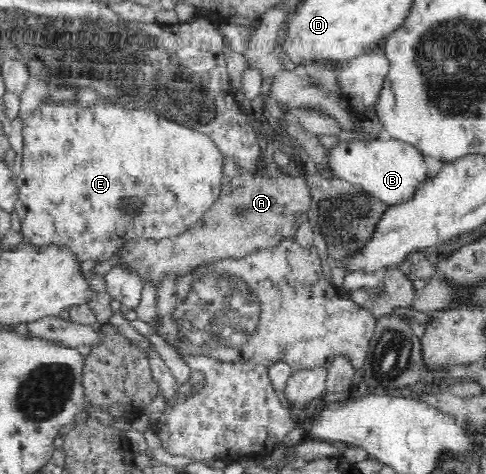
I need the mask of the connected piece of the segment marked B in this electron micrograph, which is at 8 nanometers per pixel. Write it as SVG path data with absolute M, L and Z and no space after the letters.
M382 136L377 140L366 140L339 144L327 150L327 174L339 177L361 186L367 193L375 196L388 206L404 204L416 196L420 185L429 179L429 163L417 147Z

